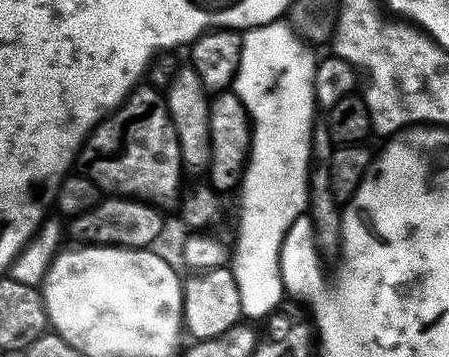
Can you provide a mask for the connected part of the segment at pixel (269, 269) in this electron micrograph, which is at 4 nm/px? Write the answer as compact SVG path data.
M279 22L269 24L263 28L252 28L245 33L242 42L242 57L240 58L240 70L234 79L232 88L238 93L240 102L245 106L250 116L252 125L252 139L250 142L249 159L246 161L246 172L242 175L240 193L242 192L242 205L238 208L238 265L233 265L232 271L240 286L240 302L242 303L242 315L247 321L259 322L265 316L270 316L282 304L282 299L287 299L288 293L282 281L282 247L288 230L292 230L299 223L298 220L307 215L310 207L310 171L311 152L313 150L313 132L316 127L314 112L316 113L316 101L314 99L314 79L318 73L319 61L314 60L311 49L303 42L302 38L290 27L289 23Z

